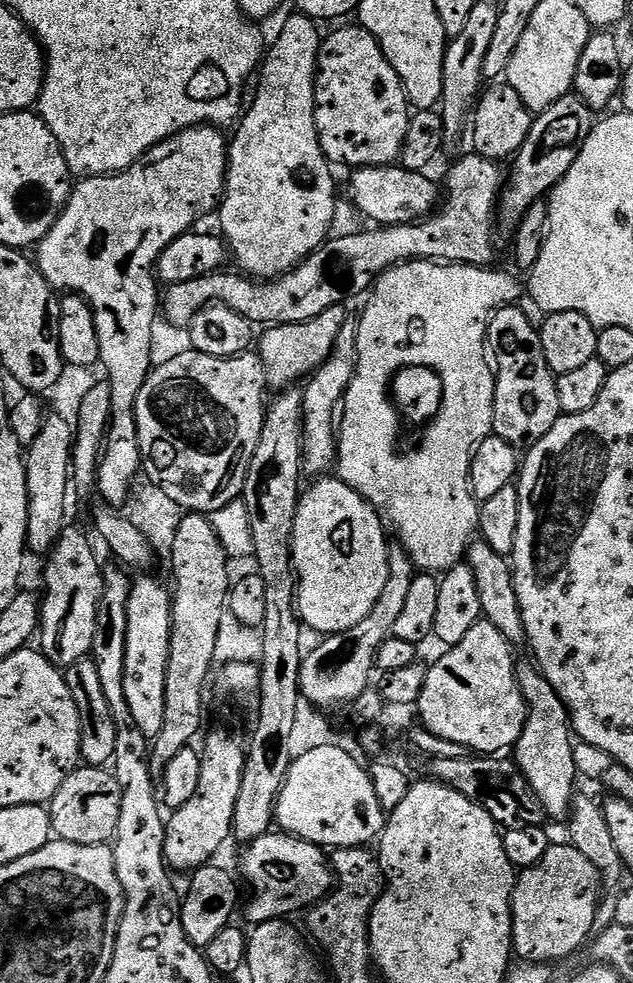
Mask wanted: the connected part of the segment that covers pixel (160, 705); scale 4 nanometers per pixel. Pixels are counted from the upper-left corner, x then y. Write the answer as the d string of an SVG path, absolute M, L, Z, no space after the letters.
M136 580L132 585L130 602L128 603L128 629L126 630L126 670L124 671L124 689L126 690L126 702L130 702L130 714L134 714L134 722L142 734L150 738L155 738L163 730L163 723L166 715L166 680L167 680L167 662L171 650L172 634L172 596L160 584L155 584L152 580Z

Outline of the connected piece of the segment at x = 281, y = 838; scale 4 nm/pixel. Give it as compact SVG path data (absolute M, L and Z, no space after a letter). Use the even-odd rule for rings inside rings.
M272 830L253 841L246 851L248 853L244 856L244 876L252 887L252 901L248 904L249 925L255 926L271 920L292 918L295 912L303 913L319 904L334 887L334 873L329 857L325 849L318 847L317 844L300 840L297 836L285 834L280 830Z

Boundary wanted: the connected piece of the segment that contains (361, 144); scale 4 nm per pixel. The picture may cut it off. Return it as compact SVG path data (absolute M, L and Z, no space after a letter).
M355 26L356 28L340 28L337 32L332 32L323 37L320 46L320 62L316 74L316 129L318 130L318 138L325 156L333 165L349 164L349 169L357 168L387 168L395 165L400 159L400 151L404 145L406 138L406 130L408 129L408 121L410 119L410 105L408 95L404 92L402 82L398 78L398 74L394 70L394 66L386 58L383 48L371 36L363 26Z

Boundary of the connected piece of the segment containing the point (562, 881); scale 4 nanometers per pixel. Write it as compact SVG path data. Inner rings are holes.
M553 843L546 850L542 862L538 862L533 868L523 869L516 877L516 888L512 891L512 947L515 955L524 962L548 964L552 960L564 960L571 952L578 951L584 943L587 945L593 935L592 927L596 924L600 888L602 889L602 877L590 858L586 858L571 843Z

